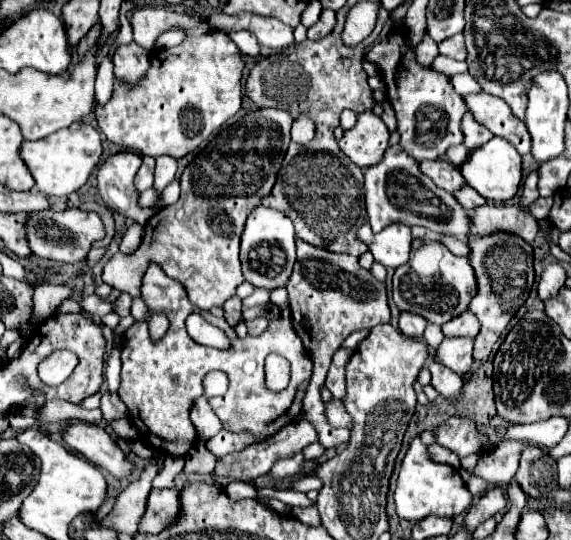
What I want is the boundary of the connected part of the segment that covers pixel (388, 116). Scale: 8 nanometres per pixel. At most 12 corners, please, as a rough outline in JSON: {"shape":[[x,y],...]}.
{"shape":[[382,101],[382,121],[388,131],[396,131],[396,115],[388,101]]}

